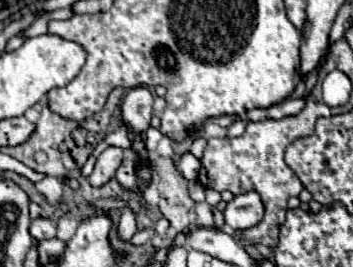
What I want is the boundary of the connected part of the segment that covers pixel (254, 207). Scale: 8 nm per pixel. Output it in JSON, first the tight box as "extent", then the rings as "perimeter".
{"extent":[224,192,264,230],"perimeter":[[[256,192],[234,196],[234,200],[230,200],[224,210],[224,220],[234,230],[252,228],[262,220],[262,216],[264,216],[264,206]]]}

